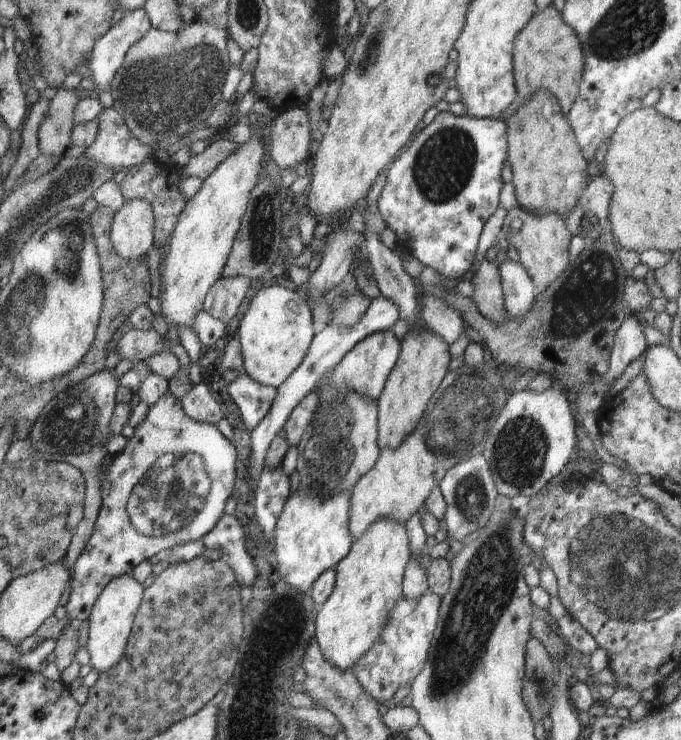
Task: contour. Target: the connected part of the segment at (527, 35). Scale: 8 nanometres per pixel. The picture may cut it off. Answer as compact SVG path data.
M553 5L542 11L536 10L528 24L516 36L513 46L513 74L520 103L524 104L537 91L547 89L559 101L563 114L567 116L579 94L585 59L583 58L579 36L564 22L562 12L558 11Z

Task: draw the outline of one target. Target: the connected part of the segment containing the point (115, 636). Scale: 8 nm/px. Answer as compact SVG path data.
M131 575L114 578L103 588L91 611L88 653L92 669L100 672L110 671L122 660L127 650L133 622L143 600L143 587Z

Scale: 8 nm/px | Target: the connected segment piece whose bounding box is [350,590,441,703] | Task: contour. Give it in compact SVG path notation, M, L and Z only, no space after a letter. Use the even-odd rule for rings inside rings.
M432 592L418 601L399 599L392 608L387 626L372 649L350 670L358 683L374 699L375 703L390 700L399 686L412 683L422 671L422 666L432 641L434 628L438 625L441 599Z

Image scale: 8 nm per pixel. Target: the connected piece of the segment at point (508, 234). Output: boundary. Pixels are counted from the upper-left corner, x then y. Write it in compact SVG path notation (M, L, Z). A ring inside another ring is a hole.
M517 206L508 211L500 236L504 236L508 243L516 248L521 266L526 270L536 287L550 285L569 264L569 243L572 234L568 231L565 218L557 213L550 212L538 215ZM517 218L522 220L520 230L510 228L510 223Z

